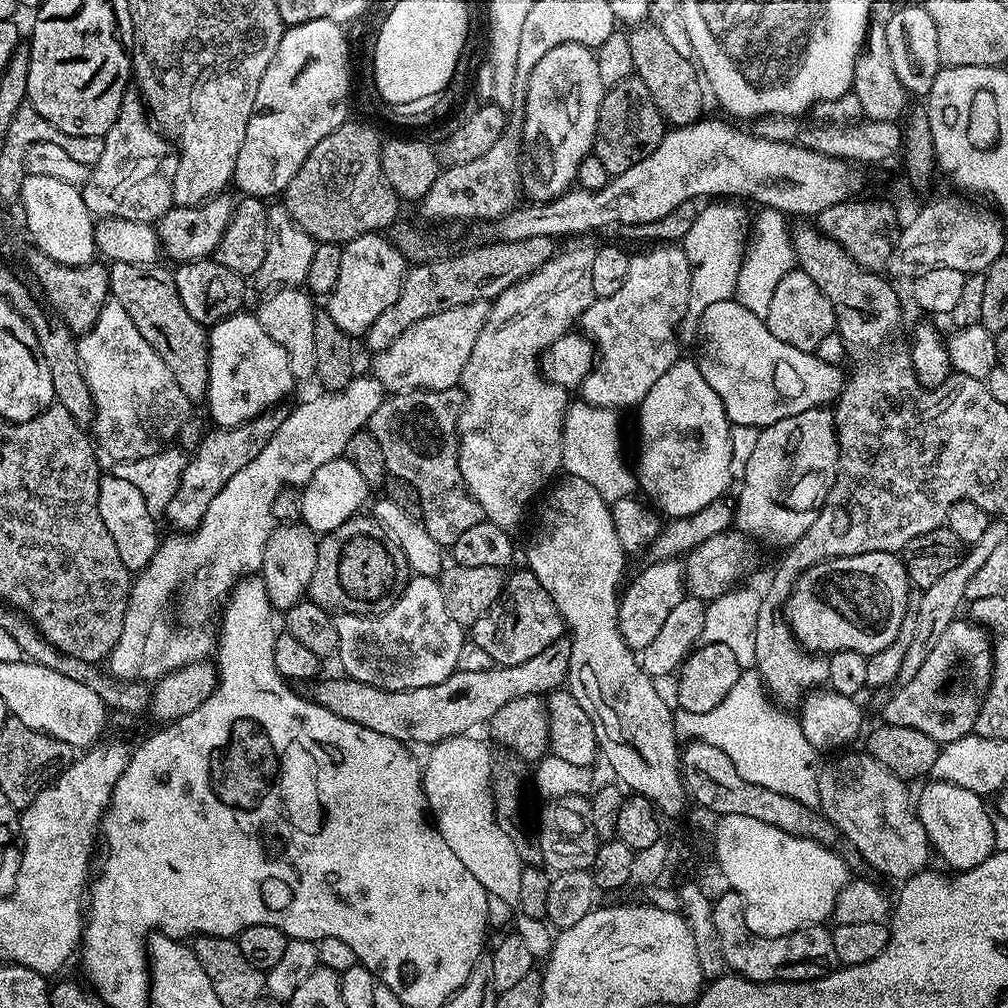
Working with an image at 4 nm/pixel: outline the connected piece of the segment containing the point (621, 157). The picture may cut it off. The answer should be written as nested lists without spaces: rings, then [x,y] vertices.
[[[633,74],[626,82],[618,82],[604,93],[598,110],[594,154],[602,158],[602,166],[606,166],[609,177],[621,176],[630,166],[642,162],[642,158],[650,158],[650,154],[658,150],[658,142],[662,142],[665,131],[664,115],[654,106],[646,82]]]

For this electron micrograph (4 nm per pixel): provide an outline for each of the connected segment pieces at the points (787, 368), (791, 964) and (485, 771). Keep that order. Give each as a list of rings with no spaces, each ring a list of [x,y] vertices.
[[[734,298],[706,306],[702,318],[698,321],[698,328],[698,363],[702,378],[706,378],[706,382],[710,382],[710,390],[714,390],[718,398],[722,398],[728,422],[737,428],[768,428],[774,422],[782,422],[782,418],[802,414],[802,410],[831,405],[839,397],[846,383],[845,373],[840,373],[841,369],[837,365],[822,362],[815,352],[803,352],[782,342],[782,338],[774,338],[774,334],[770,334],[765,317],[755,316]]]
[[[724,890],[712,901],[714,926],[722,941],[722,954],[728,968],[737,976],[745,976],[759,984],[775,984],[777,980],[821,980],[841,967],[840,959],[834,950],[834,938],[824,924],[815,924],[785,936],[763,936],[754,934],[746,926],[744,899],[731,890]]]
[[[450,736],[431,747],[421,780],[425,805],[447,846],[461,859],[489,895],[501,898],[510,907],[518,906],[519,887],[526,867],[510,836],[498,825],[493,800],[493,752],[475,736]]]

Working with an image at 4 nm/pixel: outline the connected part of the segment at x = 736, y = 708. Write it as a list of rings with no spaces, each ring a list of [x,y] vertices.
[[[755,670],[741,671],[734,690],[714,710],[706,714],[694,714],[683,710],[675,713],[676,731],[681,737],[700,740],[710,746],[718,746],[734,763],[738,774],[746,782],[766,786],[766,790],[778,790],[794,802],[813,810],[819,809],[818,778],[822,767],[821,753],[806,740],[802,726],[791,711],[777,706],[764,687],[764,680]]]

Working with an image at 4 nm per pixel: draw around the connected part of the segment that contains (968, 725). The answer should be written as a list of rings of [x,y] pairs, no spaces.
[[[957,618],[936,639],[926,662],[910,682],[900,684],[884,704],[883,723],[922,730],[943,746],[973,735],[984,695],[992,684],[992,646],[989,633],[968,618]]]

